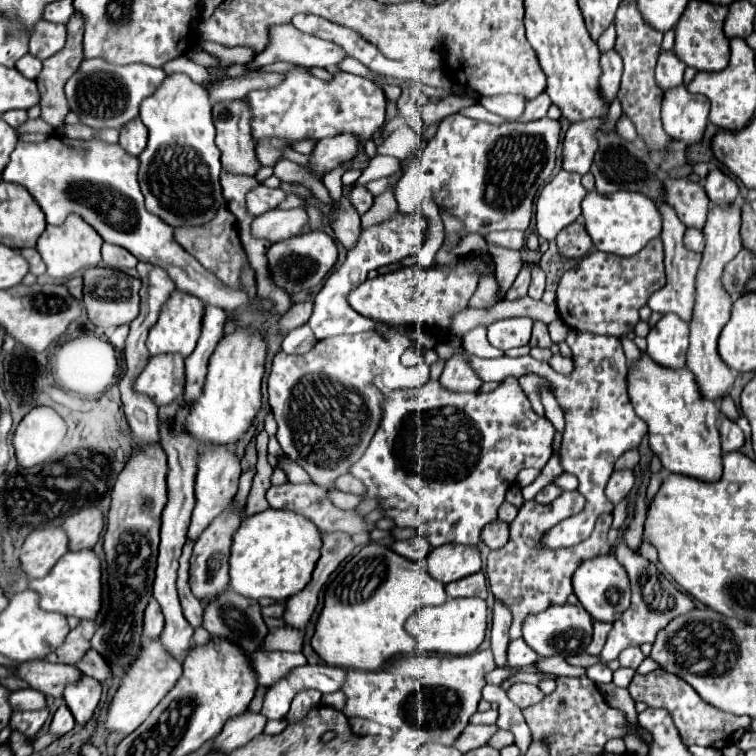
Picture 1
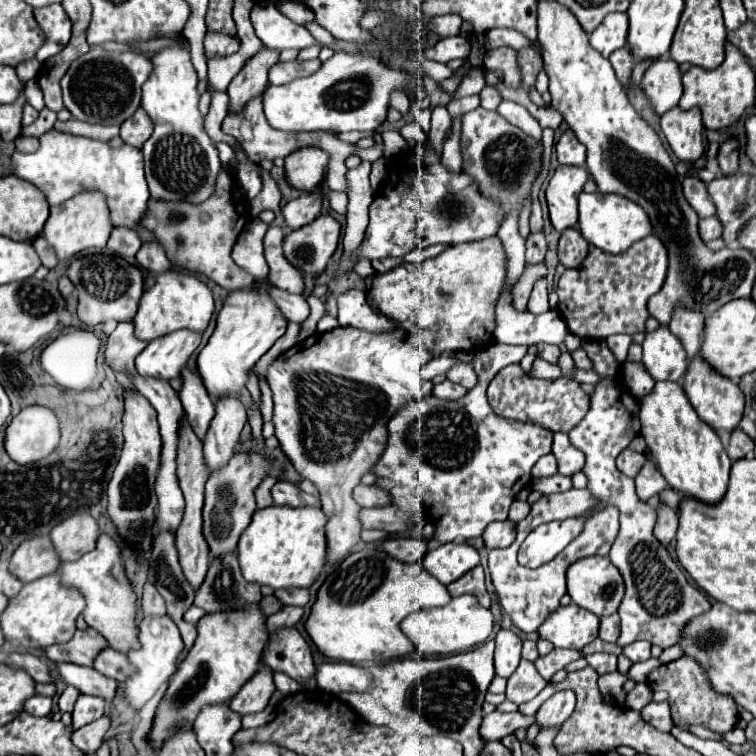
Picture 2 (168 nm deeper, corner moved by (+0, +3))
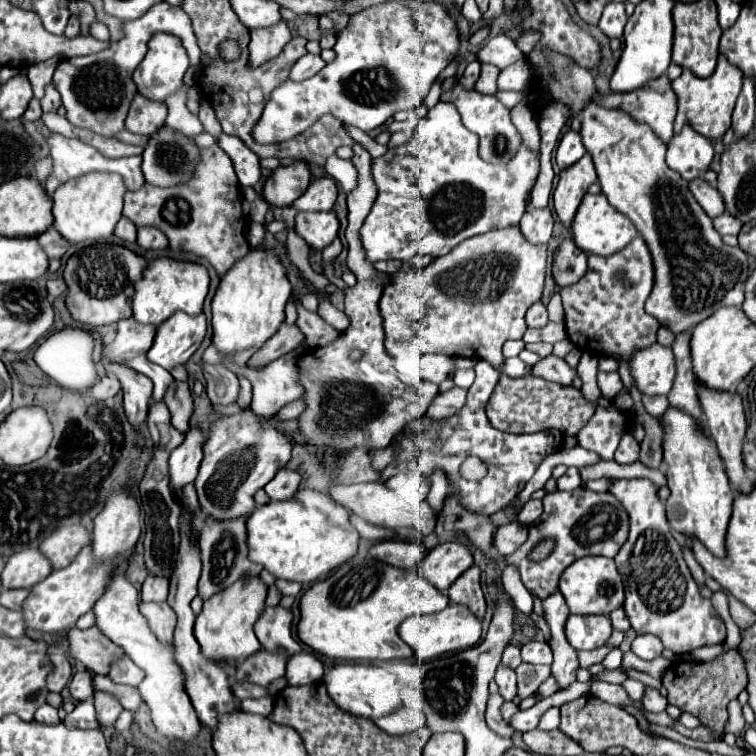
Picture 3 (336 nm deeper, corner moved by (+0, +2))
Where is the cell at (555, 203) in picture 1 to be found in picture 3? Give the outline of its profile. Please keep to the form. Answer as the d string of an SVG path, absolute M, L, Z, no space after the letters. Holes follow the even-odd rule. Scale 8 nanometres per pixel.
M585 153L581 161L577 161L573 167L567 167L559 175L559 183L553 191L553 201L555 201L555 213L559 221L565 227L571 227L571 221L575 217L575 211L587 193L589 185L597 181L593 161Z

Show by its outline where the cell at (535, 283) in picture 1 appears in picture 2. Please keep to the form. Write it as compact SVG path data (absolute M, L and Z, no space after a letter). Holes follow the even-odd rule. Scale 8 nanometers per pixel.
M545 280L537 282L533 292L531 292L531 298L529 298L529 304L527 304L527 310L531 314L541 314L541 312L547 312L549 310L549 304L547 304L547 284Z

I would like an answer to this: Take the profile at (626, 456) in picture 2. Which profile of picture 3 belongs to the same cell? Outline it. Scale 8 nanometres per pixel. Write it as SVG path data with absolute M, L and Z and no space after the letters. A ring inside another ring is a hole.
M627 433L621 439L621 443L619 443L617 451L615 451L615 461L621 463L621 465L629 465L629 463L639 461L639 443L633 439L631 433Z

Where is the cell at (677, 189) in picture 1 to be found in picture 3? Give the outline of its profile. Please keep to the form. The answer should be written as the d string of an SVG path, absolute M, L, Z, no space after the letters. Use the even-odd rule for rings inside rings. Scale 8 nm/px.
M693 179L693 183L689 183L689 191L693 193L697 203L703 207L703 211L711 219L715 219L717 215L721 215L725 211L725 205L723 205L723 199L721 199L719 191L715 187L711 187L707 181Z

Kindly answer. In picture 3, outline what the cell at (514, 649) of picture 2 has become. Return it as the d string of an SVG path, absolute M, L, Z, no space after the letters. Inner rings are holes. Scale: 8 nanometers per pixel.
M499 663L497 673L495 673L495 683L499 685L499 693L503 695L505 701L511 701L517 695L515 687L515 671L503 663Z

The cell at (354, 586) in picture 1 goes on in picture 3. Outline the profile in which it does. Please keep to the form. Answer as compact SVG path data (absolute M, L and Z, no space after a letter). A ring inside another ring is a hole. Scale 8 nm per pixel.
M373 557L349 559L301 597L297 635L313 651L331 659L411 659L413 649L399 637L399 623L417 613L437 613L445 609L447 603L449 597L423 579L419 571L401 571L399 567L379 563Z

